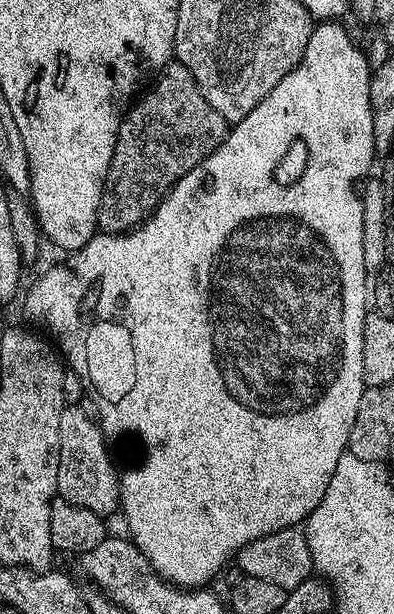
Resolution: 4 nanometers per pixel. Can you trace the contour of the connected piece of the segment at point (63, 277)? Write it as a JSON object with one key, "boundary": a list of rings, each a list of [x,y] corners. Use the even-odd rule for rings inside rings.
{"boundary":[[[323,20],[312,29],[311,40],[299,64],[285,75],[281,84],[277,84],[277,88],[273,88],[273,92],[269,92],[269,96],[265,96],[265,100],[261,100],[261,104],[257,104],[257,108],[253,108],[253,112],[249,112],[249,116],[245,116],[240,122],[234,123],[228,129],[226,140],[208,158],[201,160],[201,164],[197,164],[197,168],[193,168],[185,176],[181,176],[181,180],[175,182],[171,191],[159,201],[159,206],[143,225],[136,226],[134,230],[129,230],[125,234],[96,233],[95,237],[89,240],[89,244],[85,244],[80,250],[74,251],[68,257],[71,258],[68,262],[59,262],[52,270],[45,271],[32,284],[27,299],[25,299],[26,294],[22,299],[24,312],[36,322],[36,324],[34,323],[36,327],[44,326],[59,341],[60,347],[58,346],[58,349],[61,351],[66,365],[77,372],[77,376],[85,384],[86,393],[98,405],[100,412],[98,424],[103,430],[103,437],[107,439],[108,447],[114,448],[116,451],[119,449],[123,453],[124,462],[123,466],[121,462],[119,476],[119,504],[121,515],[123,514],[124,520],[127,521],[128,531],[126,530],[126,533],[136,548],[145,556],[145,560],[149,560],[149,564],[154,570],[166,582],[172,582],[175,586],[184,588],[206,587],[210,583],[207,581],[217,577],[219,569],[230,558],[232,561],[238,555],[239,550],[245,548],[245,544],[249,544],[261,536],[269,536],[269,532],[289,530],[306,523],[307,518],[317,508],[317,504],[321,504],[321,496],[325,496],[325,488],[329,488],[329,480],[333,480],[333,468],[337,468],[337,460],[341,460],[341,456],[348,453],[349,432],[353,428],[353,420],[357,420],[357,408],[361,408],[361,396],[365,389],[363,381],[363,329],[369,313],[369,275],[365,268],[364,245],[361,244],[363,199],[357,187],[361,180],[368,177],[367,169],[370,168],[371,161],[376,161],[377,155],[375,152],[375,117],[371,107],[371,72],[373,68],[368,64],[367,58],[363,54],[362,45],[357,44],[356,39],[355,42],[351,39],[350,32],[342,26],[343,24],[339,20]],[[301,136],[307,138],[307,142],[311,146],[311,166],[305,167],[307,178],[303,178],[303,182],[299,182],[299,186],[290,186],[290,188],[275,186],[275,182],[271,182],[271,169],[278,167],[279,153],[282,153],[282,150],[287,150],[287,142],[298,140]]]}

